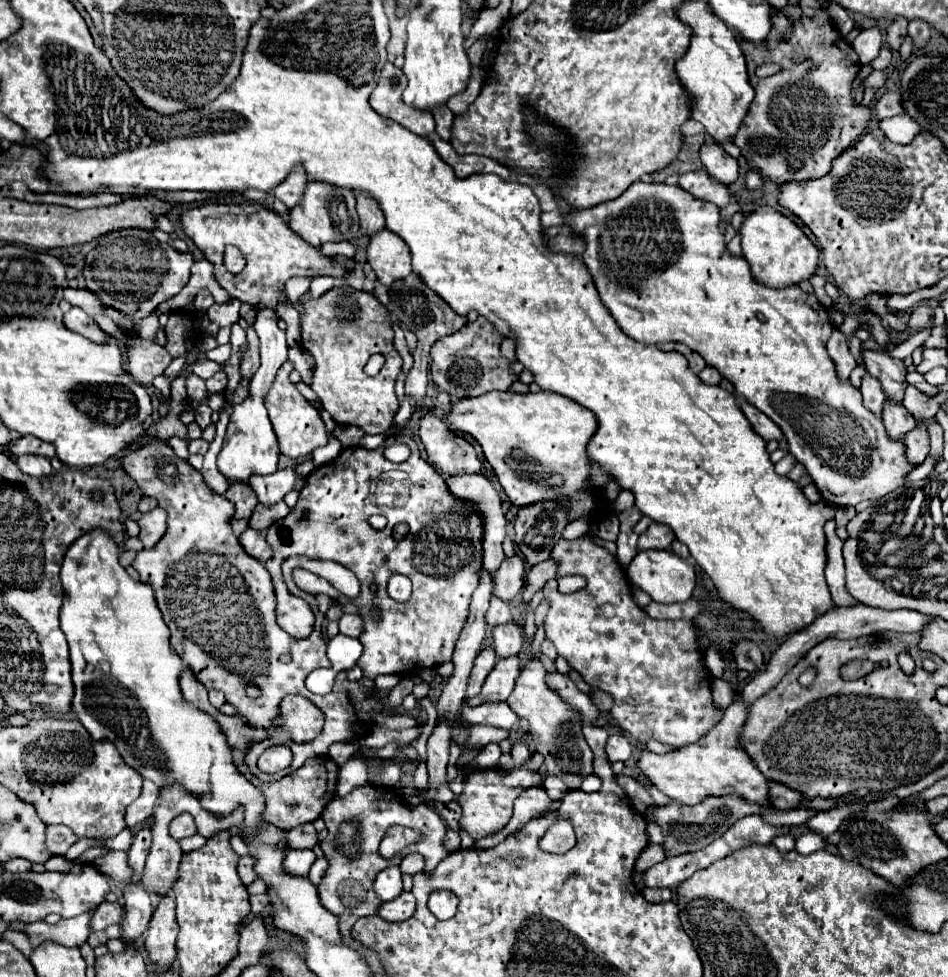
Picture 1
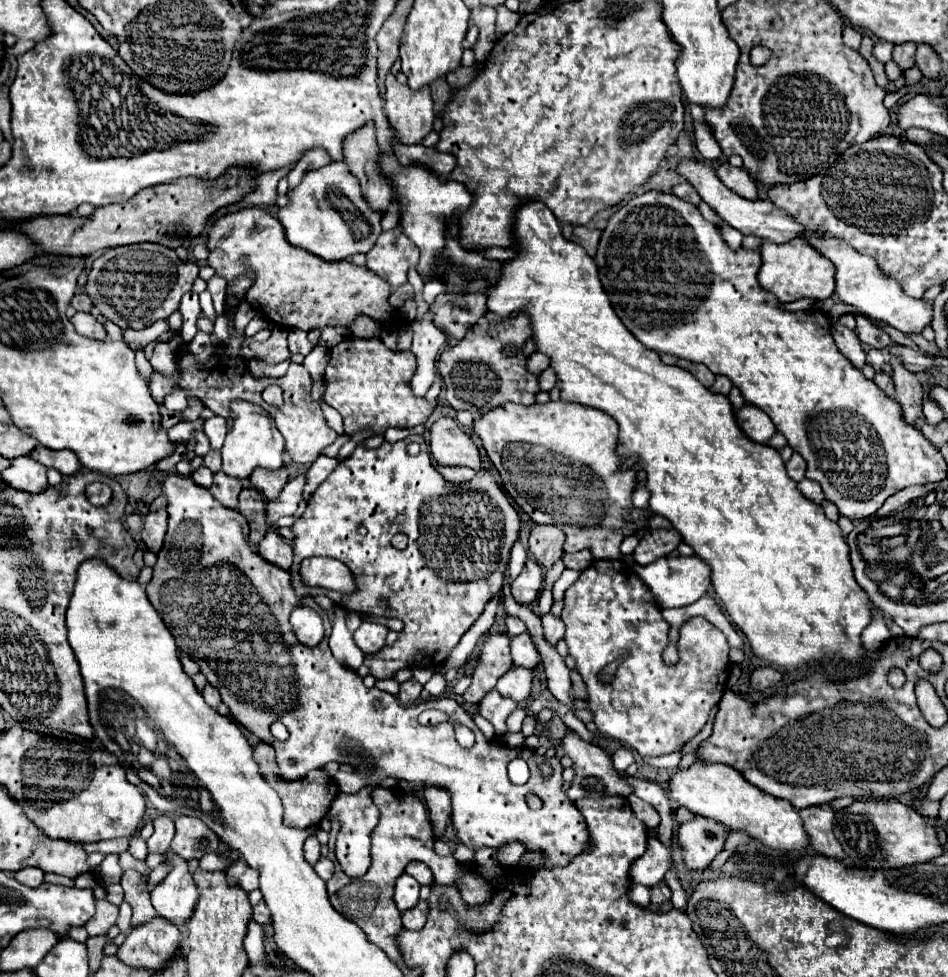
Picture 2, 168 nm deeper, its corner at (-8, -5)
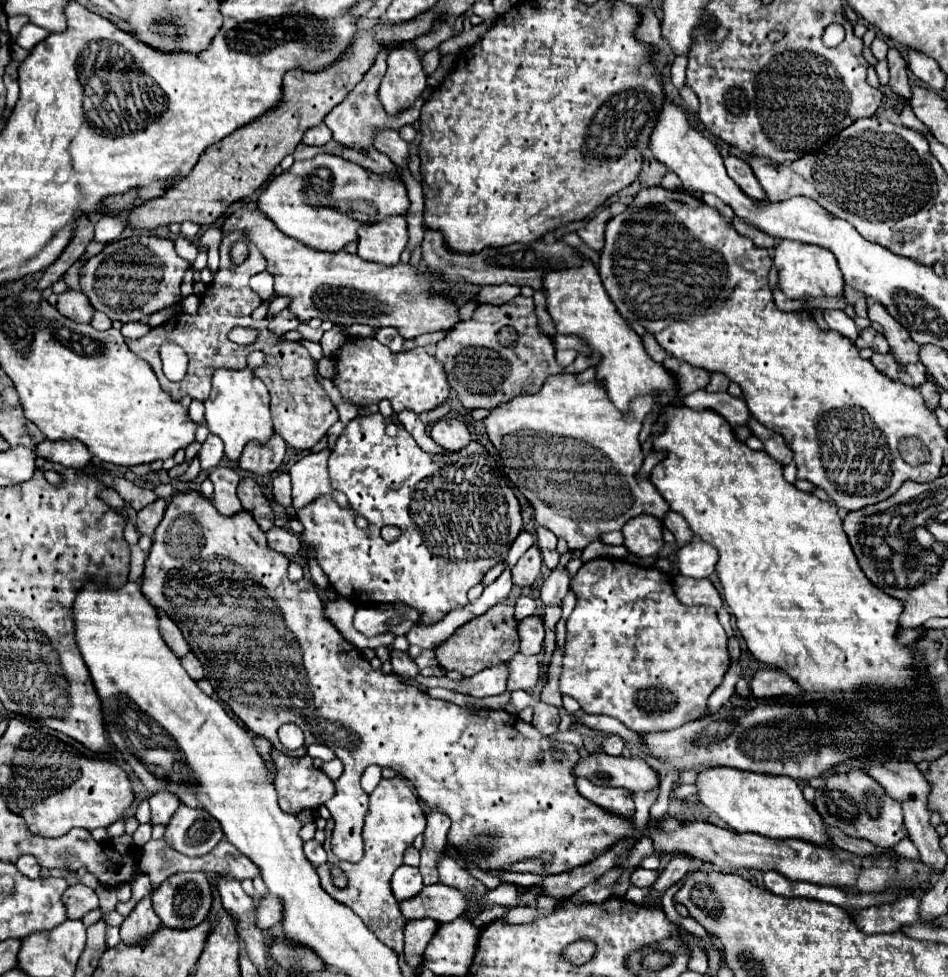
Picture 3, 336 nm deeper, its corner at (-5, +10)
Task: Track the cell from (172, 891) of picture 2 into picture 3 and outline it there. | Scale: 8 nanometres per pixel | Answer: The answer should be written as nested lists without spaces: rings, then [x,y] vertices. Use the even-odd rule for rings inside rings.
[[[175,873],[171,877],[167,877],[153,893],[153,909],[155,913],[161,917],[161,923],[173,929],[189,929],[199,925],[211,909],[211,885],[209,885],[209,877],[205,873]]]

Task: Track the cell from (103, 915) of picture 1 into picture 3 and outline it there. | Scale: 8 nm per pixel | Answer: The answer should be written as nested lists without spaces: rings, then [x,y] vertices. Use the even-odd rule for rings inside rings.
[[[81,883],[69,887],[63,893],[63,903],[67,907],[67,915],[69,919],[81,919],[85,913],[99,909],[99,899],[97,893]]]

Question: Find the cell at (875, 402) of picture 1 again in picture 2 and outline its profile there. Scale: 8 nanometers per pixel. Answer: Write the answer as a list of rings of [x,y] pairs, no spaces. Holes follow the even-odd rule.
[[[878,372],[878,374],[874,376],[874,382],[876,382],[876,386],[878,386],[880,390],[884,390],[888,396],[894,396],[894,382],[892,382],[892,378],[890,378],[888,374]]]

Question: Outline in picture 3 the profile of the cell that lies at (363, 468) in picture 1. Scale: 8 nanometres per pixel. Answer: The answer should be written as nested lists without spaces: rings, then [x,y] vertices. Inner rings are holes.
[[[381,413],[355,417],[347,423],[329,455],[331,487],[343,491],[357,513],[365,513],[365,519],[369,521],[367,529],[357,529],[353,521],[355,515],[341,509],[331,495],[325,495],[297,509],[297,517],[305,527],[301,541],[307,557],[313,555],[317,559],[337,595],[351,599],[357,605],[401,601],[419,611],[421,627],[431,627],[449,611],[465,607],[467,591],[481,583],[483,575],[493,565],[507,559],[507,551],[523,527],[521,507],[507,485],[507,479],[501,475],[497,461],[477,441],[471,441],[465,449],[449,455],[429,455],[399,421],[399,435],[389,437],[385,433],[389,423],[391,419]],[[383,525],[397,525],[401,529],[399,539],[387,543],[381,537]]]

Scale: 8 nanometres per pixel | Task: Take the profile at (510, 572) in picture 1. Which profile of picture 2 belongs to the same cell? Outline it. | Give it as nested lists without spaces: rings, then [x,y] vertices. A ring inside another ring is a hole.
[[[528,560],[522,574],[512,582],[512,596],[518,604],[530,604],[536,600],[538,592],[542,590],[544,574],[542,568],[536,564],[536,560]]]

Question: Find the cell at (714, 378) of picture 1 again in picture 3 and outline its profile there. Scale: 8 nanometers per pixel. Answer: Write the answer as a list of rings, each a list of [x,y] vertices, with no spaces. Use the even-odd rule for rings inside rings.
[[[711,373],[711,383],[705,387],[707,391],[727,391],[729,387],[729,377],[723,373]]]

